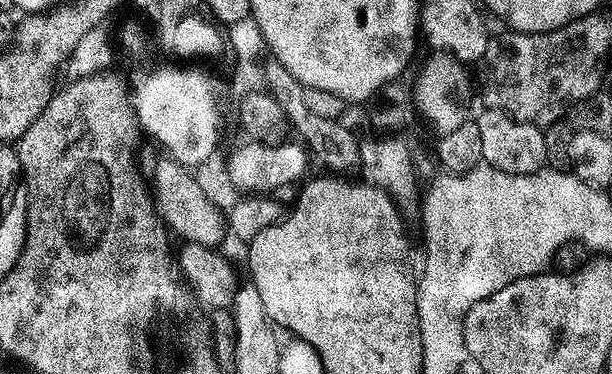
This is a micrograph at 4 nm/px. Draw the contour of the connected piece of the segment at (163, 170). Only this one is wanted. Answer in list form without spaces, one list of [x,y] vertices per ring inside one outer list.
[[[162,156],[151,166],[149,190],[153,195],[155,212],[172,235],[183,242],[196,242],[202,246],[218,247],[225,238],[225,222],[221,210],[207,199],[207,194],[190,178],[188,167],[180,166],[174,158]]]

